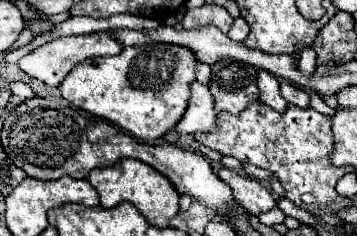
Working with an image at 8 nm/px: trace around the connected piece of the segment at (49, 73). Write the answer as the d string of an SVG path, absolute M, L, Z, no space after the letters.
M101 31L101 33L91 33L91 35L77 35L77 37L61 37L61 39L55 39L51 43L45 43L41 45L39 49L27 53L25 57L19 59L19 67L47 83L47 85L59 85L73 67L77 67L79 63L83 63L85 59L91 59L91 57L101 57L101 55L117 55L123 47L119 43L115 43L115 39L111 39L111 31Z

